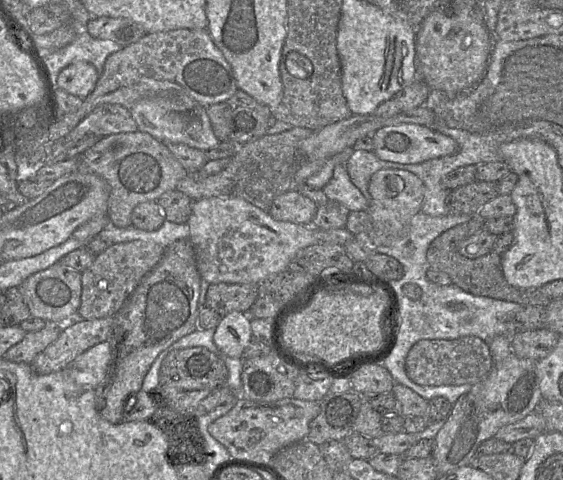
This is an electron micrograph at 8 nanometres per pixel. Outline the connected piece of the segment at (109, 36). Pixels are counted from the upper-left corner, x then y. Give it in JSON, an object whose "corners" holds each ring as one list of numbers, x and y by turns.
{"corners":[[91,17,86,31,94,38,110,40,122,47,137,42,147,34,141,25,122,17]]}

